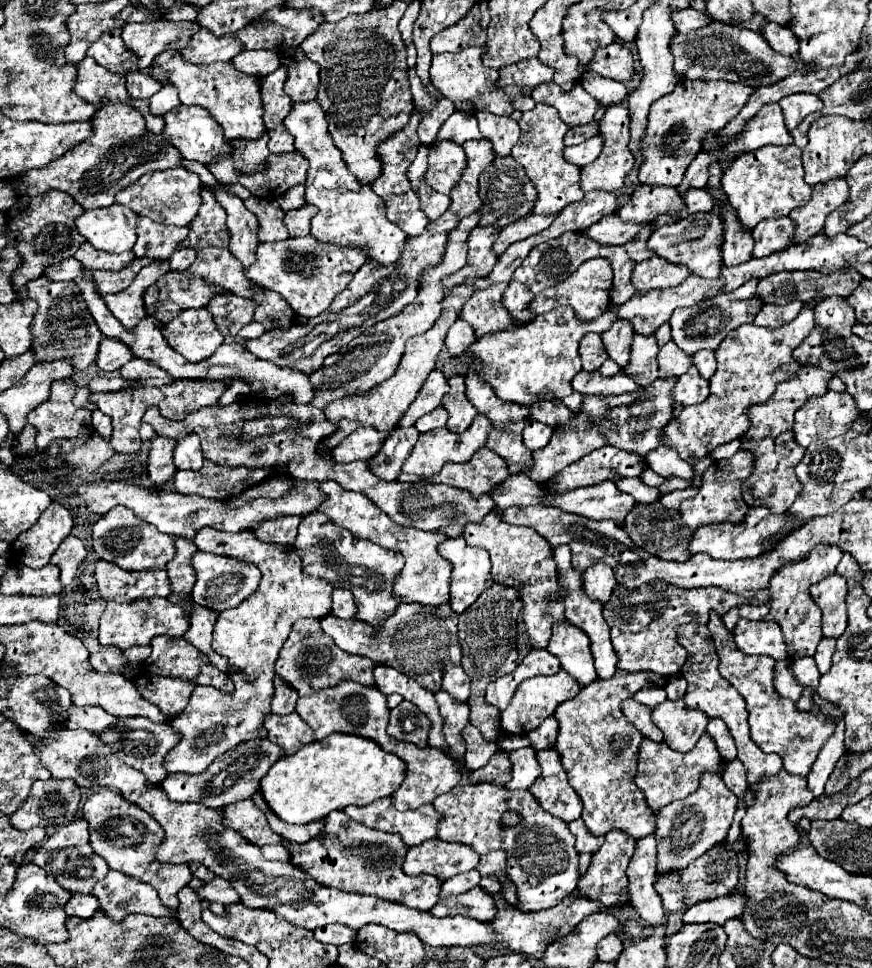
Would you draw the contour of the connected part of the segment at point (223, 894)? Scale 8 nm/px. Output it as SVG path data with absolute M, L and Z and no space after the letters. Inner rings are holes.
M215 876L211 882L207 882L201 890L197 890L197 894L201 896L203 902L221 902L221 904L235 904L239 900L239 894L233 890L231 884L227 884L227 880Z

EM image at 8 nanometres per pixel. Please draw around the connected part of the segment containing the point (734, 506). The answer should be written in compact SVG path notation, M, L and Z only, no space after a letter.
M739 450L729 460L713 462L707 468L707 472L703 474L703 484L701 484L697 496L691 500L685 500L681 504L679 512L681 512L683 520L687 522L687 526L695 530L695 528L701 528L707 524L723 524L723 522L743 520L749 506L743 500L741 486L743 486L743 480L753 472L753 462L755 462L755 456L747 450Z

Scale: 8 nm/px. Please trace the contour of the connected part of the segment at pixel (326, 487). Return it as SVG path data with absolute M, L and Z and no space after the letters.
M323 482L321 484L327 500L317 508L319 512L325 512L331 522L335 522L337 526L341 528L347 528L353 536L357 538L365 538L365 540L371 540L383 548L391 548L395 552L401 552L405 556L405 568L401 570L401 576L395 580L395 594L405 600L405 602L419 602L419 604L427 604L427 606L441 606L441 604L447 604L449 602L449 576L451 576L451 562L445 560L439 552L437 552L437 546L447 538L443 536L443 532L423 532L423 530L415 530L415 528L405 528L405 526L399 526L395 524L385 512L381 512L365 494L357 494L357 492L347 492L343 488L339 488L339 484L335 482Z

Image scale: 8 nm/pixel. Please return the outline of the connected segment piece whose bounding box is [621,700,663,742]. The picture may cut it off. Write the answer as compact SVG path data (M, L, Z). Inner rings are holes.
M625 700L623 702L623 714L627 716L629 722L633 722L633 726L649 740L655 740L655 742L663 742L663 732L653 724L651 720L651 708L649 706L643 706L635 700Z

